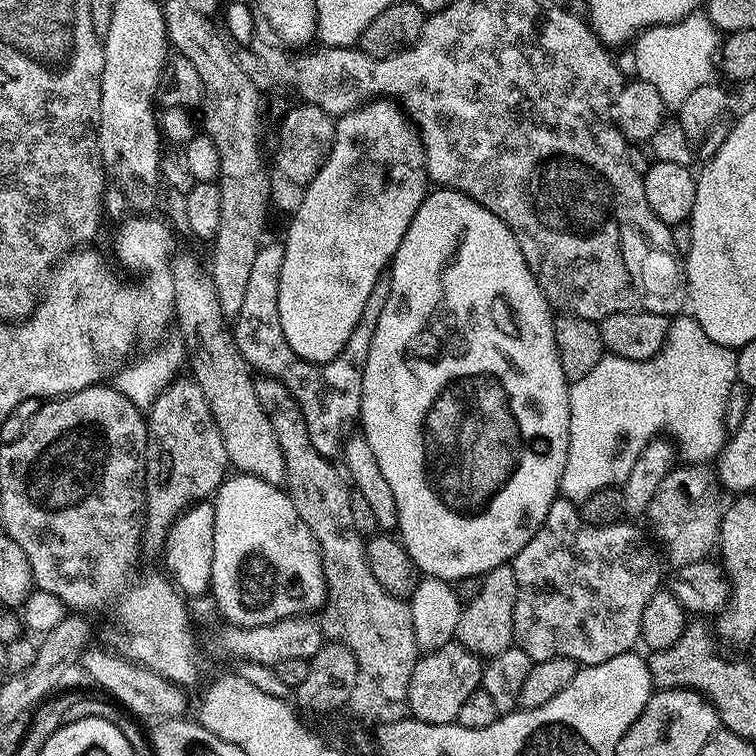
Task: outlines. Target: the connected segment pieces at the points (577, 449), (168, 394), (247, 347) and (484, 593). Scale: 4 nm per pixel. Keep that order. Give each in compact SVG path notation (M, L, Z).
M680 314L671 321L668 327L668 341L664 344L664 348L654 358L649 360L631 360L630 358L618 358L611 354L605 354L598 362L598 366L594 366L594 370L590 370L590 374L586 374L586 378L578 378L571 381L568 389L568 401L570 402L570 430L568 431L568 453L566 454L566 466L562 470L562 478L560 479L559 495L563 499L573 502L583 502L589 500L592 495L603 488L611 488L613 486L623 485L624 479L630 474L634 462L638 462L638 454L642 454L642 450L649 442L657 439L659 428L669 426L669 428L680 438L678 439L681 451L684 452L689 461L692 462L708 462L713 458L719 457L720 449L726 443L726 431L724 432L724 411L728 408L728 395L732 392L732 384L737 383L736 379L736 354L737 349L727 348L718 342L714 342L706 334L706 330L702 330L702 326L698 326L698 322L692 319L691 315Z
M176 378L147 409L146 478L144 504L148 507L146 532L157 542L167 537L172 523L185 508L211 497L230 472L226 442L210 402L195 378Z
M280 242L265 243L258 250L242 310L234 318L236 345L253 369L282 381L290 394L294 394L306 418L306 430L310 430L310 442L314 442L314 450L323 456L336 458L345 451L346 441L353 435L352 427L357 427L360 419L366 358L370 358L370 342L374 342L378 318L382 318L386 298L390 298L392 277L388 274L381 276L374 290L370 290L362 318L358 318L358 326L354 326L354 334L350 334L350 342L340 351L340 356L329 364L311 364L290 350L290 342L286 342L286 334L282 334L282 322L278 318L278 278L282 274L283 257L284 245Z
M511 563L498 566L484 573L482 591L461 607L458 618L456 640L481 658L502 654L502 650L513 647L514 604L518 602L518 578Z

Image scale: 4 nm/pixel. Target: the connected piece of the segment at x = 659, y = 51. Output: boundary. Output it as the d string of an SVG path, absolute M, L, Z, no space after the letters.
M696 9L691 15L674 23L659 23L643 29L635 37L635 75L650 82L669 109L678 110L691 91L709 81L712 68L714 72L714 57L719 45L719 31L703 9Z

